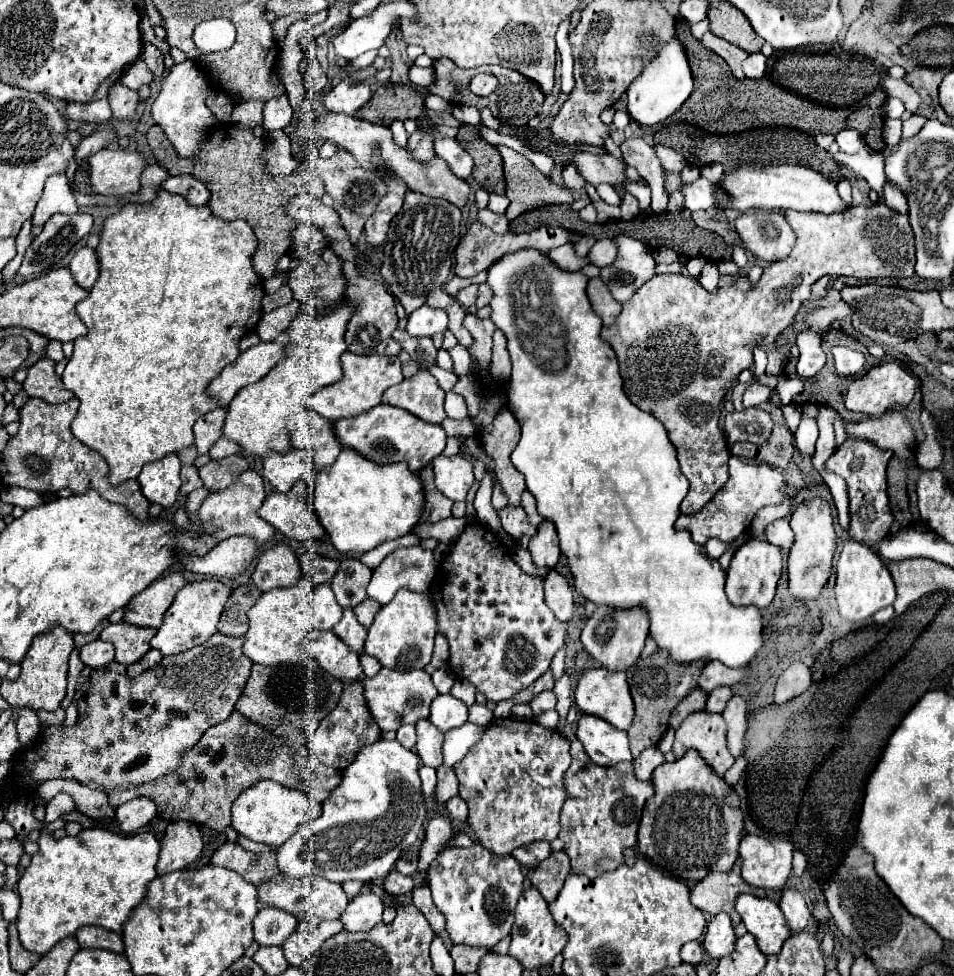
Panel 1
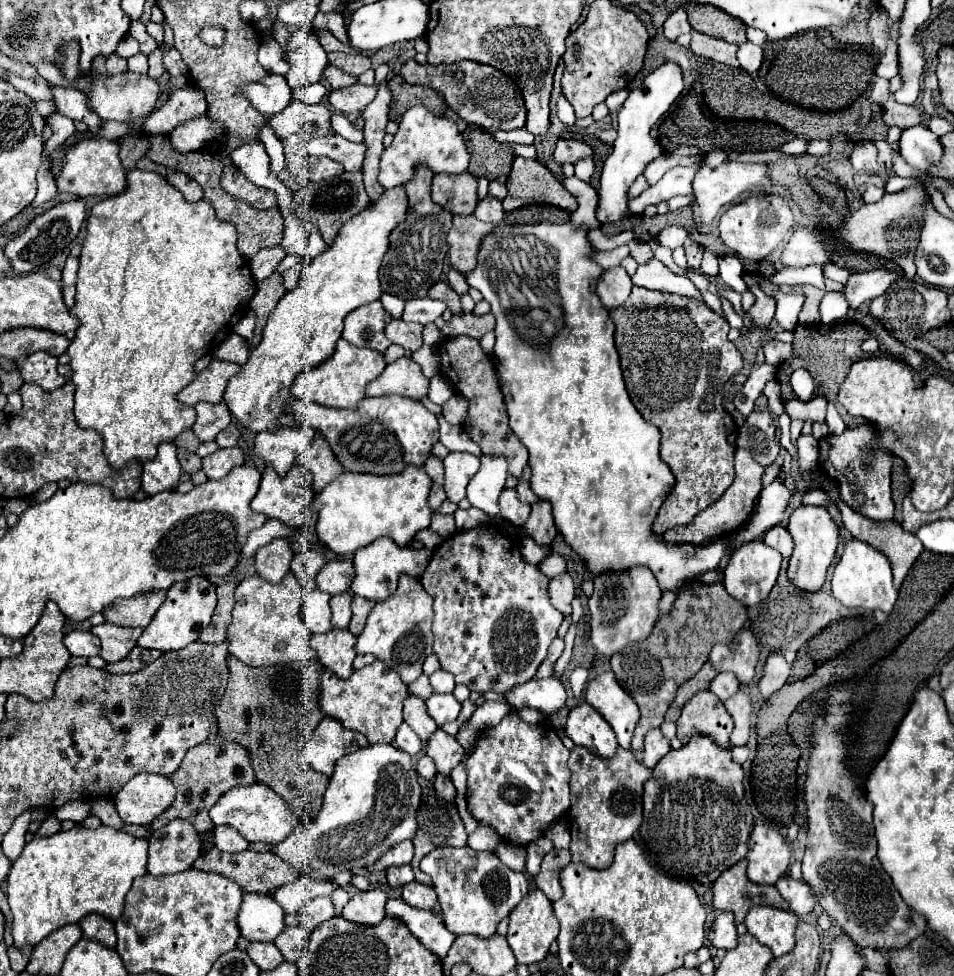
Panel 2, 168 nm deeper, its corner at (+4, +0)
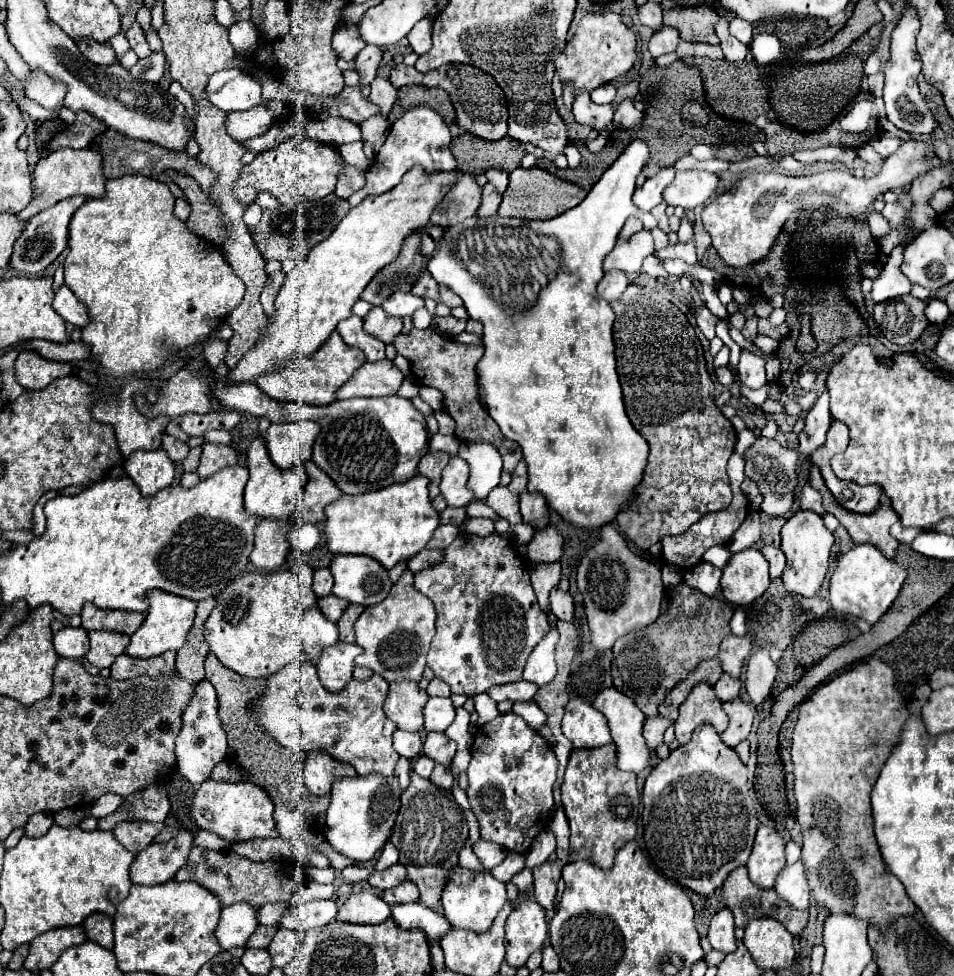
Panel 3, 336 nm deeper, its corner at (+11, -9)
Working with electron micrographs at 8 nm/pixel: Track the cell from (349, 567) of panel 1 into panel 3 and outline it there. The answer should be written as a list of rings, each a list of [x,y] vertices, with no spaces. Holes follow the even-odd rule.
[[[322,567],[322,569],[316,569],[314,573],[314,593],[318,597],[324,597],[324,595],[330,595],[332,593],[332,585],[334,585],[334,577],[330,573],[328,567]]]

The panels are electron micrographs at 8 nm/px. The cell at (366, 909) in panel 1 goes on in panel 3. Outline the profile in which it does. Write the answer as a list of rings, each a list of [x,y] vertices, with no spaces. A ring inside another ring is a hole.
[[[360,891],[348,897],[338,911],[338,921],[358,925],[380,925],[390,917],[390,905],[370,891]]]

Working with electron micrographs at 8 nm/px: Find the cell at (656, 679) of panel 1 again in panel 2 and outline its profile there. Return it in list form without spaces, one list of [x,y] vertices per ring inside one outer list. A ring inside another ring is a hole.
[[[701,582],[677,594],[669,616],[663,616],[655,624],[647,640],[627,646],[623,652],[619,652],[619,656],[611,656],[611,670],[617,676],[617,682],[625,692],[633,696],[641,710],[641,718],[631,740],[633,752],[643,750],[643,738],[647,730],[661,726],[663,716],[675,698],[679,684],[695,676],[707,662],[711,648],[741,630],[745,620],[747,608],[739,604],[739,600],[729,596],[723,584]]]

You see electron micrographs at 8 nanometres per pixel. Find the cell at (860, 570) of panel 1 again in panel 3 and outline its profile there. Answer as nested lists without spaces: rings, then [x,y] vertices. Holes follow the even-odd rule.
[[[854,545],[848,553],[838,559],[838,565],[830,581],[830,603],[836,611],[862,617],[874,625],[896,599],[902,583],[906,579],[906,569],[894,561],[888,561],[874,545]]]

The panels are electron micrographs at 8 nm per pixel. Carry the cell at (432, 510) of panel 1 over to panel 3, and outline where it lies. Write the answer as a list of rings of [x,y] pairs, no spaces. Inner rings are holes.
[[[428,451],[418,465],[418,471],[430,479],[430,483],[428,483],[430,499],[436,499],[440,495],[440,489],[438,489],[440,473],[448,465],[448,459],[450,459],[450,455],[442,453],[442,451]]]

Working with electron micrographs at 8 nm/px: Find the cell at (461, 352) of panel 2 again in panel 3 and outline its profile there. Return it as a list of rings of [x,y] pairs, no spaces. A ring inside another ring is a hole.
[[[412,329],[408,335],[396,337],[396,351],[398,355],[406,357],[412,363],[412,373],[422,385],[436,387],[444,395],[444,409],[456,421],[456,437],[468,443],[490,443],[498,449],[504,459],[504,471],[512,473],[518,461],[522,459],[520,447],[514,441],[508,441],[498,425],[488,417],[488,411],[482,407],[478,397],[478,375],[476,363],[482,359],[484,347],[482,345],[464,345],[446,337],[440,337],[434,329]]]

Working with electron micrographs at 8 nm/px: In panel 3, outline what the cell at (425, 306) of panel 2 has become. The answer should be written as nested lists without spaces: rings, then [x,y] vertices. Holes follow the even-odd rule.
[[[396,293],[396,297],[388,297],[388,301],[384,301],[382,309],[390,315],[390,317],[412,317],[418,309],[422,309],[426,303],[424,299],[412,295],[412,293]]]

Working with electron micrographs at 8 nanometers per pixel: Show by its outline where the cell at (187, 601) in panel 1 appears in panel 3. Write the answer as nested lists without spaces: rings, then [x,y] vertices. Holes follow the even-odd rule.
[[[152,591],[152,593],[148,593],[148,599],[150,599],[148,617],[140,625],[140,629],[132,635],[132,641],[130,641],[128,649],[126,649],[126,655],[130,655],[130,657],[148,659],[148,657],[162,655],[166,651],[178,651],[184,645],[186,635],[190,633],[190,629],[194,625],[196,601],[184,599],[180,595],[166,593],[166,591]]]

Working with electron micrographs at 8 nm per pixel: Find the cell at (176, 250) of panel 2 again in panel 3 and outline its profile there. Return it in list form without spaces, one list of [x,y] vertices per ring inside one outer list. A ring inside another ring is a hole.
[[[144,175],[108,179],[106,197],[88,199],[72,219],[68,239],[70,253],[64,261],[64,283],[72,289],[76,299],[88,307],[90,321],[80,331],[82,343],[92,351],[90,361],[98,363],[98,369],[94,371],[98,375],[94,391],[108,393],[104,389],[112,389],[112,393],[98,395],[98,399],[92,401],[90,415],[94,421],[114,429],[116,443],[124,457],[138,449],[160,449],[162,433],[172,419],[146,417],[138,411],[136,395],[142,395],[150,405],[156,403],[156,397],[160,395],[160,389],[148,385],[142,373],[158,371],[172,355],[214,333],[228,319],[232,309],[240,305],[244,283],[232,271],[220,247],[200,239],[186,221],[180,221],[174,215],[174,197],[168,185],[156,179]]]

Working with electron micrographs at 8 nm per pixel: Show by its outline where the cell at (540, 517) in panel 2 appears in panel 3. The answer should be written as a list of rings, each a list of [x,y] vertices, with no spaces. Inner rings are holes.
[[[522,493],[520,495],[520,511],[522,511],[522,519],[524,523],[532,525],[534,529],[546,529],[548,521],[550,521],[550,511],[546,507],[544,497],[540,497],[538,493]]]

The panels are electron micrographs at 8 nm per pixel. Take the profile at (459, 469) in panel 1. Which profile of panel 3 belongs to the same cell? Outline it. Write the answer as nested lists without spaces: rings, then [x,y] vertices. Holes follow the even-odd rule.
[[[452,457],[442,471],[440,491],[450,507],[464,507],[472,501],[472,493],[466,489],[468,483],[468,463],[460,457]]]

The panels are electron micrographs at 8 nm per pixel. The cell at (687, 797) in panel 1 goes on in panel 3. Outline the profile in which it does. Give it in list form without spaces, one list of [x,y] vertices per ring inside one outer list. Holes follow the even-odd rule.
[[[708,725],[696,727],[692,741],[670,751],[670,755],[658,761],[642,789],[642,821],[644,821],[644,845],[650,863],[670,881],[692,889],[700,895],[714,893],[728,873],[740,865],[746,865],[754,835],[758,829],[756,795],[748,789],[746,765],[726,747],[716,731]]]

